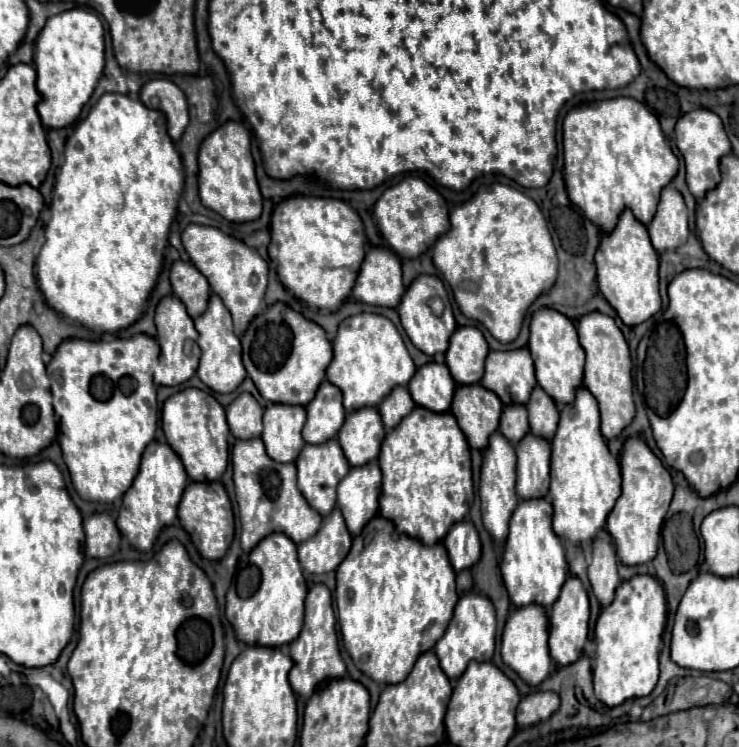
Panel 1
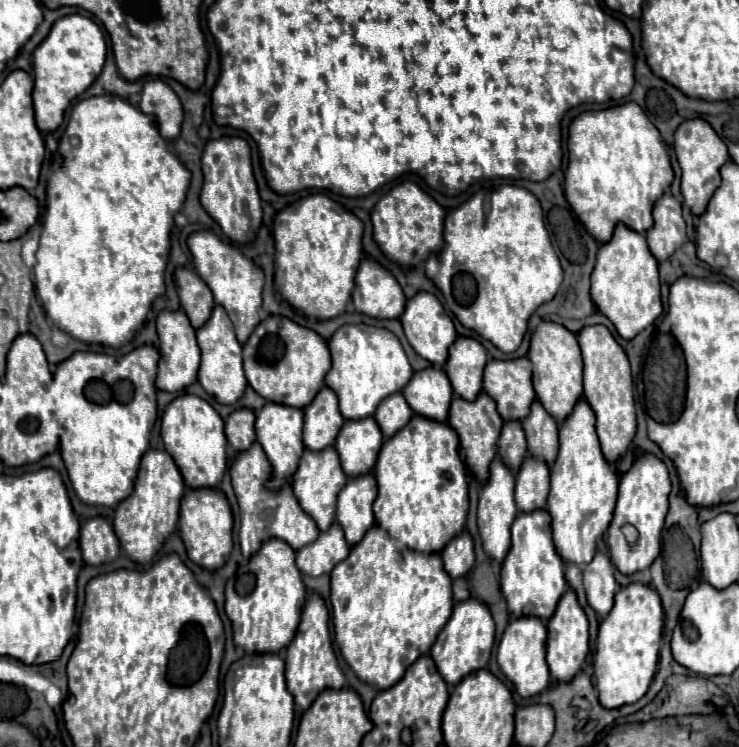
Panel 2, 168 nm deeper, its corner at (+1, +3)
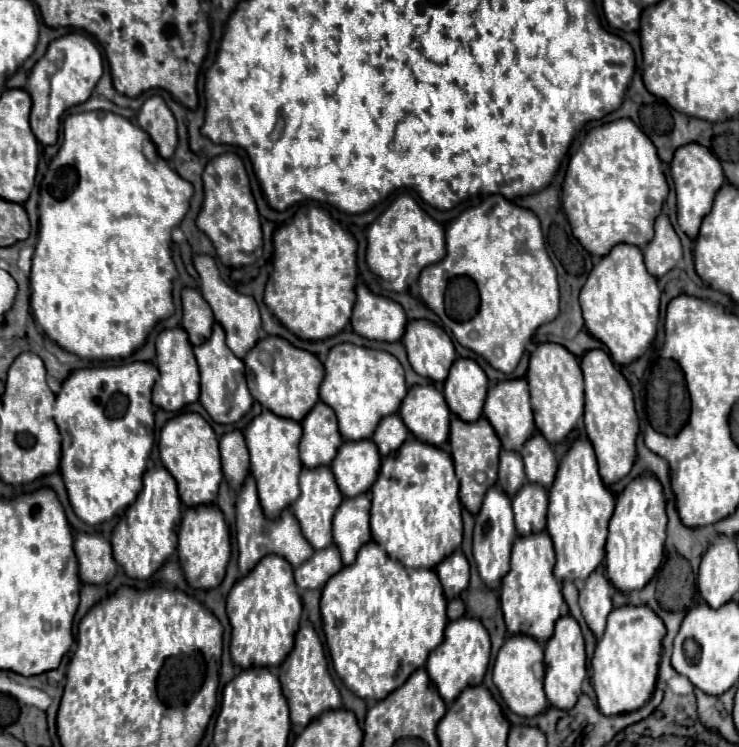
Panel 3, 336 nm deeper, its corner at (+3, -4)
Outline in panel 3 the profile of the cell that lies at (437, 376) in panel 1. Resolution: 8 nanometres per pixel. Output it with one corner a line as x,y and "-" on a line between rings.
411,386
399,416
415,438
431,442
433,446
443,446
449,437
451,412
443,394
433,386

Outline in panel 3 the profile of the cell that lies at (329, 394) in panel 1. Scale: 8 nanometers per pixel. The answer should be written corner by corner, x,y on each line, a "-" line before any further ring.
317,402
307,418
301,422
303,438
299,444
301,462
305,468
329,466
341,446
343,438
337,430
337,418
331,406

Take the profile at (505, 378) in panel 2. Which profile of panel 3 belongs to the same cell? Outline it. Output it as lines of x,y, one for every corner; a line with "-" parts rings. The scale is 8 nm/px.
517,378
517,380
505,380
505,382
491,384
489,390
487,390
483,416
491,422
493,430
501,438
503,448
521,450
523,442
535,432
533,410
531,410
531,404
529,404
529,384
527,384
527,380
525,378

